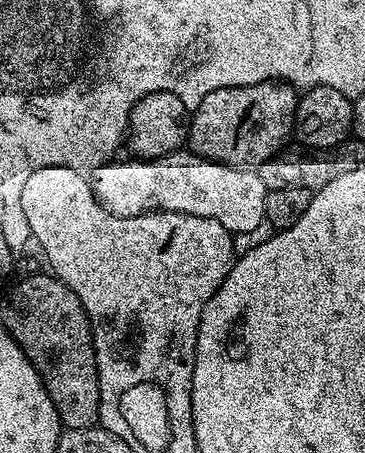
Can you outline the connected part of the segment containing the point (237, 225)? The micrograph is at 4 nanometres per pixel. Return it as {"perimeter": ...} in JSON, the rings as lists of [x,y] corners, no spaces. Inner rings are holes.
{"perimeter":[[[192,151],[168,153],[165,157],[152,159],[117,160],[98,164],[91,173],[97,202],[109,213],[124,217],[158,211],[199,215],[223,223],[232,234],[252,231],[266,220],[265,204],[269,190],[256,168],[221,165]]]}

